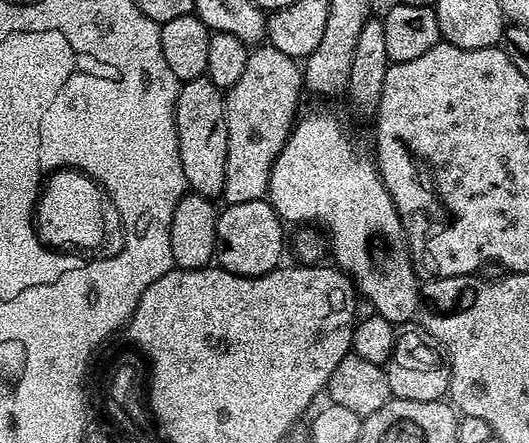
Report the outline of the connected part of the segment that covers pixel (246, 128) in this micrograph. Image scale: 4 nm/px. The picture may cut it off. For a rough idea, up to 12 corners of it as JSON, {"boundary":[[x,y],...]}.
{"boundary":[[268,46],[224,93],[226,205],[268,193],[303,72]]}

